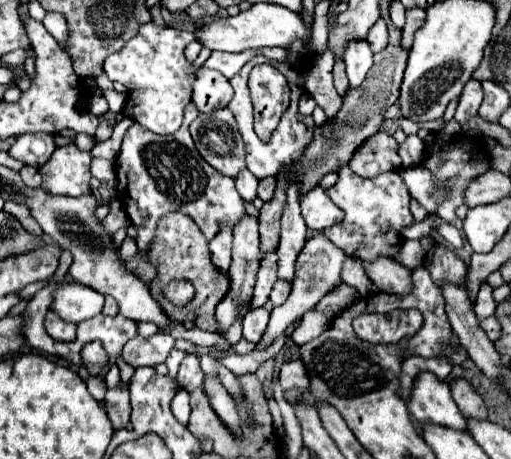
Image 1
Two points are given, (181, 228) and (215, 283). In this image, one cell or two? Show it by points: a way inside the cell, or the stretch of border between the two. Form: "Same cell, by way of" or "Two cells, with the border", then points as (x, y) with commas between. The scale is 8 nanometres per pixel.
Same cell, by way of (196, 237)

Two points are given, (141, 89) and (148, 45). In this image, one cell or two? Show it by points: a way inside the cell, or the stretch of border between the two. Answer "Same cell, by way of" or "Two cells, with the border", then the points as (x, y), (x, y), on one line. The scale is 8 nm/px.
Same cell, by way of (144, 67)

